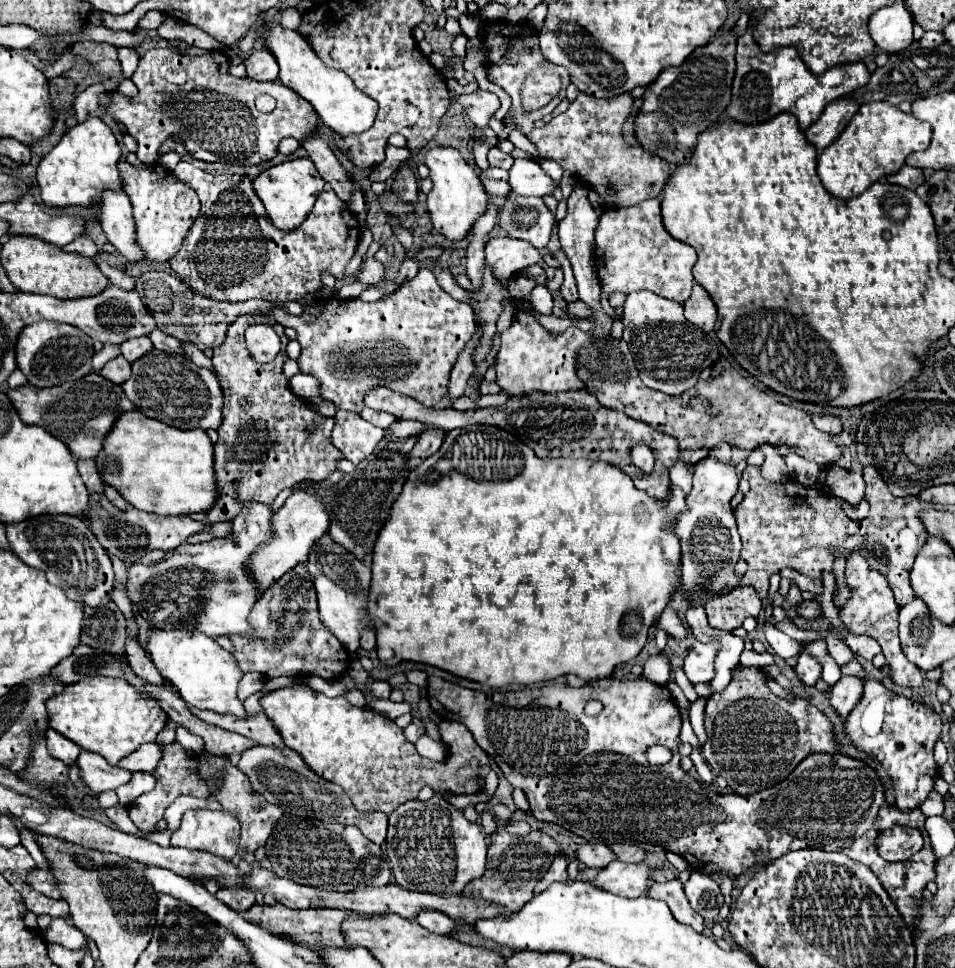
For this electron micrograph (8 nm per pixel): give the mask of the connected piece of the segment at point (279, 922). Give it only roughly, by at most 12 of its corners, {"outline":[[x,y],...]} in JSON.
{"outline":[[282,904],[244,912],[252,924],[310,946],[344,946],[338,908]]}

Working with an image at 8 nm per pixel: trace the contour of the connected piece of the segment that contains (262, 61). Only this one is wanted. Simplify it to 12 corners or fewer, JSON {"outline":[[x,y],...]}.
{"outline":[[268,48],[254,50],[244,62],[248,76],[260,82],[278,78],[278,62]]}

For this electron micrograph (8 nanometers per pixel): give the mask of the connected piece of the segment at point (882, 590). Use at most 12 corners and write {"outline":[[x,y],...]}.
{"outline":[[858,552],[848,556],[852,598],[840,618],[878,640],[892,680],[920,686],[924,674],[898,640],[898,604],[886,578]]}

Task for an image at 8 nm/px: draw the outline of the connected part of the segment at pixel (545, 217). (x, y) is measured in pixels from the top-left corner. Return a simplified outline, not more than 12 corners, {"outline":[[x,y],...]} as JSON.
{"outline":[[512,196],[498,222],[508,236],[538,250],[550,242],[556,216],[542,198]]}

